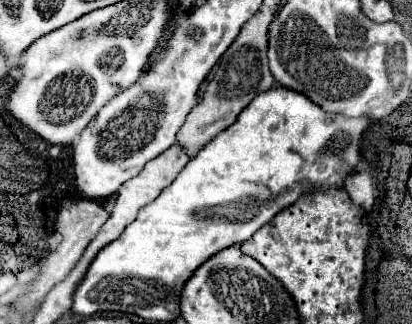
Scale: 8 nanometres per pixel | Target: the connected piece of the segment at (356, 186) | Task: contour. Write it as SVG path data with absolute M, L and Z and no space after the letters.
M355 173L353 177L345 179L345 189L349 191L349 197L355 205L363 207L365 211L371 211L373 207L373 187L371 177L367 173Z

